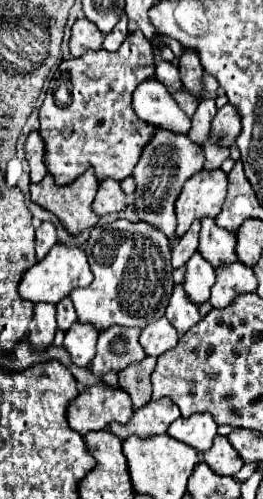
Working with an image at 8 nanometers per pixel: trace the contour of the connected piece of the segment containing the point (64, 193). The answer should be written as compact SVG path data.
M88 169L86 173L82 173L82 175L80 175L76 181L72 181L70 185L58 185L58 183L54 181L54 177L48 173L40 183L32 183L32 185L30 185L30 195L32 195L32 201L34 201L34 203L38 203L40 207L52 211L70 233L78 235L80 231L94 227L96 221L98 221L98 217L96 217L96 215L92 213L92 209L90 209L90 203L94 201L96 189L98 189L98 179L96 179L94 171Z

